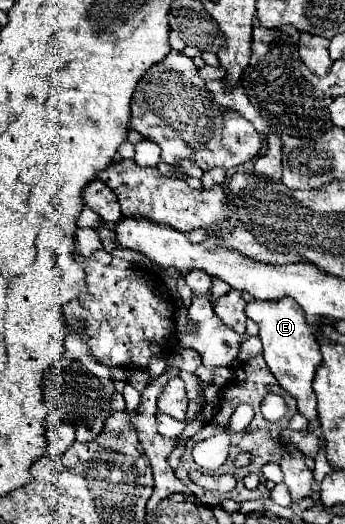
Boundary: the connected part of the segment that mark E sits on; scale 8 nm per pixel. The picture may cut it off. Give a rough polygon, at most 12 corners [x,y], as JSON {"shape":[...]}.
{"shape":[[254,300],[264,360],[306,420],[320,344],[294,300]]}

